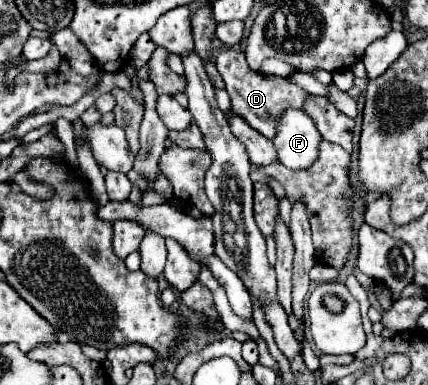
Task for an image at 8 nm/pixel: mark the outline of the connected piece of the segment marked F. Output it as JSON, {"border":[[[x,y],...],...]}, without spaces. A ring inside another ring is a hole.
{"border":[[[287,108],[279,116],[277,134],[273,138],[279,162],[287,168],[301,170],[311,166],[319,156],[321,134],[315,130],[313,118],[309,118],[303,110]]]}

